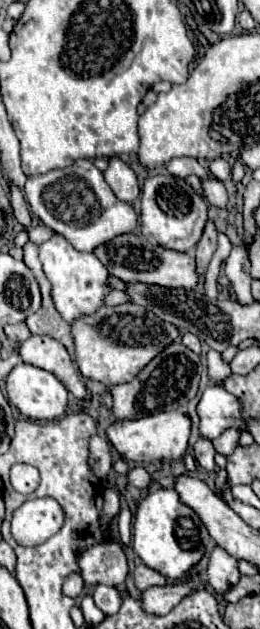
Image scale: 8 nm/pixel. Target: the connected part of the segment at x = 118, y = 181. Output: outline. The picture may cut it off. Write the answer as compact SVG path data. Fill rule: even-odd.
M112 157L108 161L108 169L104 171L104 179L112 187L112 191L116 193L118 199L122 199L126 203L134 203L140 197L138 177L130 169L130 165L126 161L122 161L120 157Z

